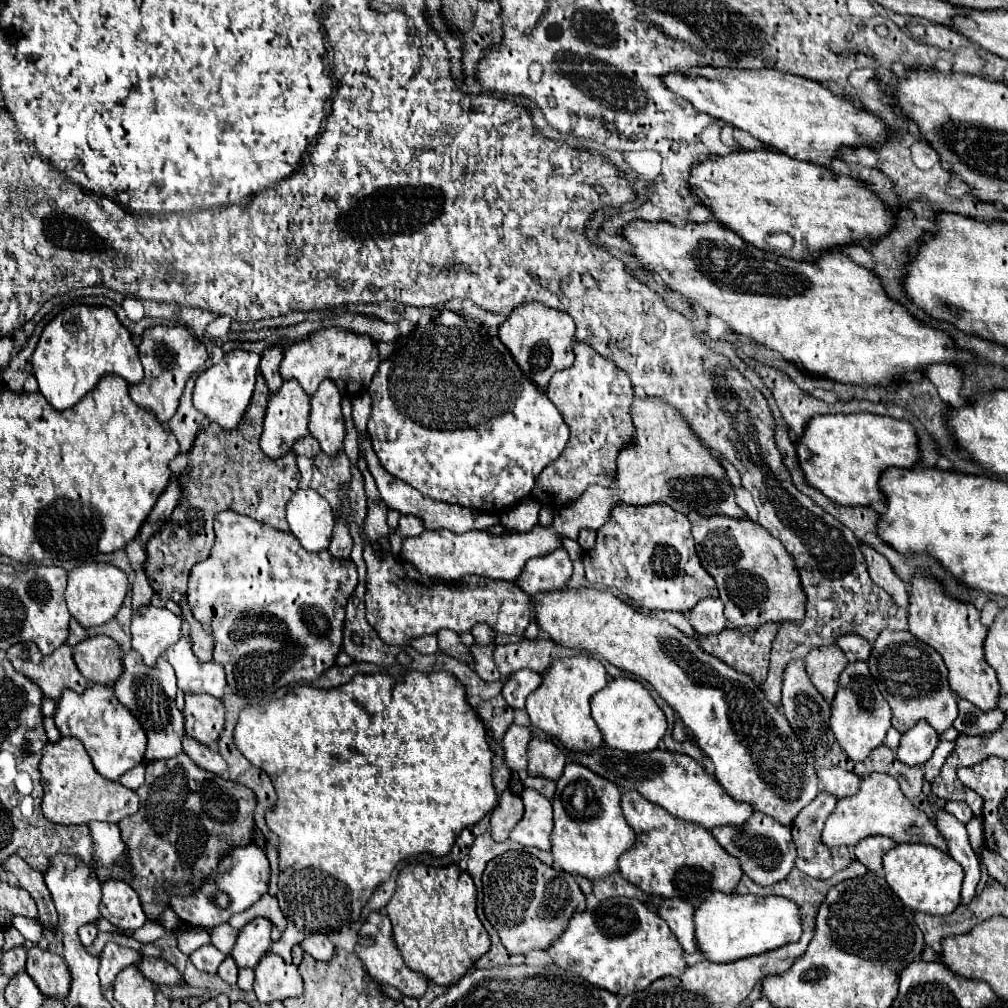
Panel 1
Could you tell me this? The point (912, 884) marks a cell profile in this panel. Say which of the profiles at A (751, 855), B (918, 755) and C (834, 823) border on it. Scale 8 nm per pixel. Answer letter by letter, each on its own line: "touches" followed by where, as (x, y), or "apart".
A: apart
B: apart
C: touches (924, 843)

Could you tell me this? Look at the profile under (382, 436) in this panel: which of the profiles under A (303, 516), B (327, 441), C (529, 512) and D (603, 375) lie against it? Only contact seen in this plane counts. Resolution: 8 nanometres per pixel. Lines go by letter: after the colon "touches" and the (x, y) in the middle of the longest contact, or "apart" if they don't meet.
A: apart
B: apart
C: touches (517, 503)
D: touches (568, 438)

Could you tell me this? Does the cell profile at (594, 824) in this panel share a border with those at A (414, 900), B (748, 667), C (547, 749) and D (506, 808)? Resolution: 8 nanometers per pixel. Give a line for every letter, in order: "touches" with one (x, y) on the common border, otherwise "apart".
A: apart
B: apart
C: touches (562, 770)
D: apart

